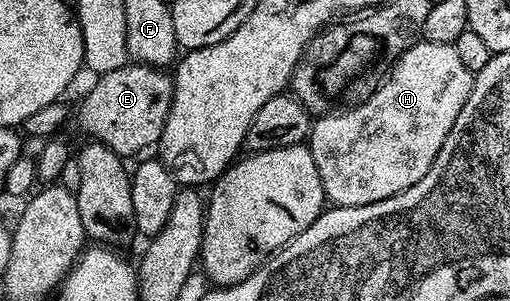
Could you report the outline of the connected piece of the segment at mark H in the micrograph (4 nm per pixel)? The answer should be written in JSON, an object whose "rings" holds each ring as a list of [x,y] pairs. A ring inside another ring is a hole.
{"rings":[[[422,39],[396,57],[386,73],[383,82],[380,80],[355,103],[360,105],[352,109],[340,108],[314,118],[309,148],[313,163],[317,163],[317,175],[321,175],[326,200],[332,206],[377,203],[413,187],[413,183],[433,167],[433,159],[437,159],[449,131],[453,131],[453,123],[457,123],[457,115],[461,115],[461,107],[465,107],[475,82],[465,63],[461,63],[454,44],[442,45]]]}

